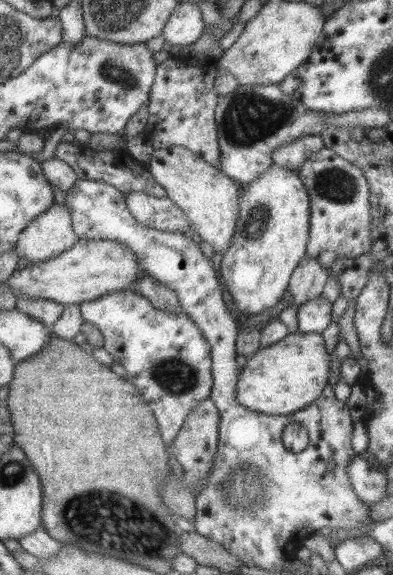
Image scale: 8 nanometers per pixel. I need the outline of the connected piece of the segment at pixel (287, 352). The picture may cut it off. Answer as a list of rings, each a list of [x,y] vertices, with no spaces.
[[[288,333],[278,343],[257,350],[238,370],[234,399],[240,406],[254,412],[289,415],[320,396],[322,388],[332,381],[329,375],[334,367],[335,361],[326,353],[321,334]]]

